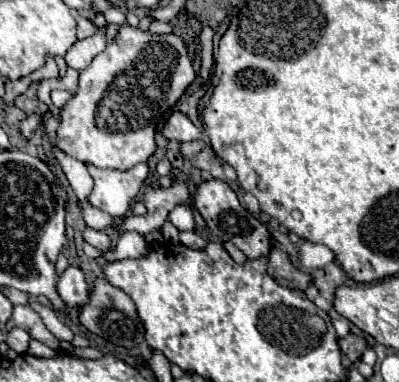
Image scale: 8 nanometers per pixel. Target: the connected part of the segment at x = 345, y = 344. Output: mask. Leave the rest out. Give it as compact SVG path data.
M348 334L348 336L340 338L340 350L342 350L342 354L348 360L358 362L360 356L364 354L364 350L366 350L366 342L364 342L364 338L358 338L354 334Z

